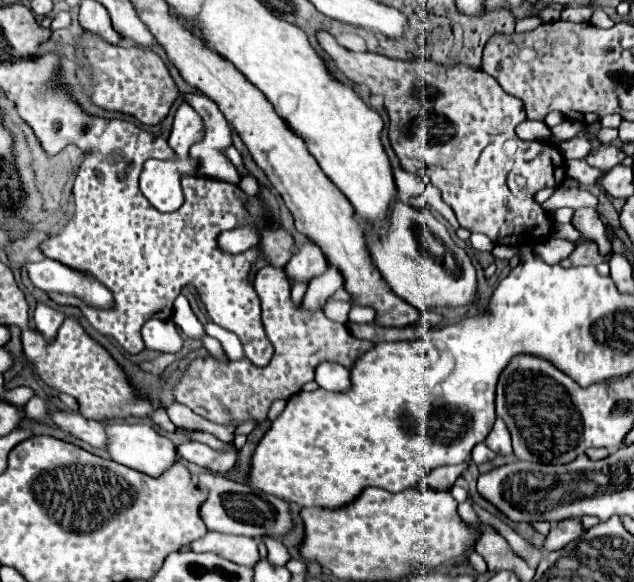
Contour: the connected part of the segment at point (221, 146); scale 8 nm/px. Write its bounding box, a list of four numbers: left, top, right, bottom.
[184,92,240,184]

